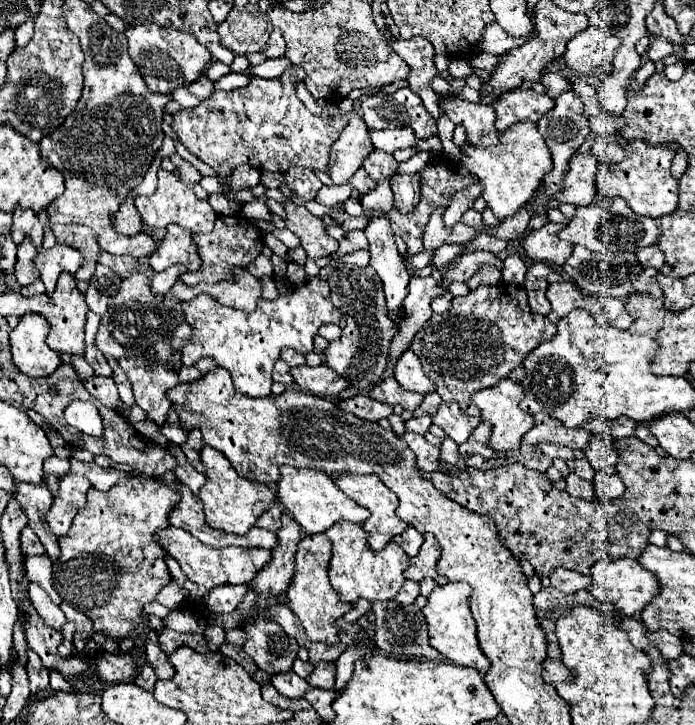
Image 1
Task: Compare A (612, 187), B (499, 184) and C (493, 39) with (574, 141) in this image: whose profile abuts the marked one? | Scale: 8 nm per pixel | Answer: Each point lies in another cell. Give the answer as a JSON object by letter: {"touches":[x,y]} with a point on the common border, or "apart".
{"A":"apart","B":{"touches":[547,148]},"C":"apart"}

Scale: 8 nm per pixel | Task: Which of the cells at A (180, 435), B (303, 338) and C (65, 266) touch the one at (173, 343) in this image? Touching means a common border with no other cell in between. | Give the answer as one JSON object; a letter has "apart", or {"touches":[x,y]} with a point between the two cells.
{"A":{"touches":[167,417]},"B":{"touches":[185,341]},"C":"apart"}

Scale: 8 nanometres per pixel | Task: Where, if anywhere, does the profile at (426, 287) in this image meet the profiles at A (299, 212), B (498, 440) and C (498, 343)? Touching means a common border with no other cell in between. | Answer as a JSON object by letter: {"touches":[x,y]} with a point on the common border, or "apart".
{"A":"apart","B":"apart","C":{"touches":[418,330]}}

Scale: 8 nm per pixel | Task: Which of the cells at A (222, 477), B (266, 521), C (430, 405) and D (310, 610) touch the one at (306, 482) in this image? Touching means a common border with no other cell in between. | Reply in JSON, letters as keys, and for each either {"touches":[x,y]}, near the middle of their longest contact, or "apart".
{"A":{"touches":[275,495]},"B":{"touches":[282,506]},"C":"apart","D":{"touches":[311,533]}}

